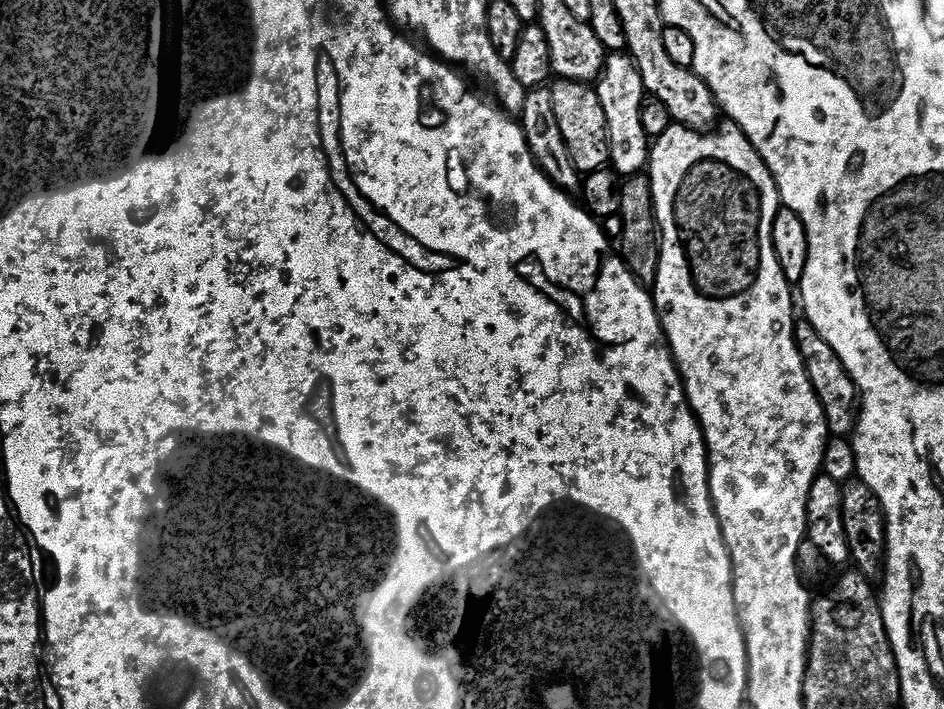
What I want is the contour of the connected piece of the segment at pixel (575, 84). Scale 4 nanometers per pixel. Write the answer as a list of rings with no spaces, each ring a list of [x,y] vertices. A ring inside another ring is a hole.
[[[583,80],[551,81],[554,98],[554,118],[558,118],[558,130],[562,130],[562,138],[566,150],[570,154],[570,162],[581,174],[593,172],[595,168],[605,167],[608,161],[608,119],[602,110],[602,102],[598,98],[595,87]]]

